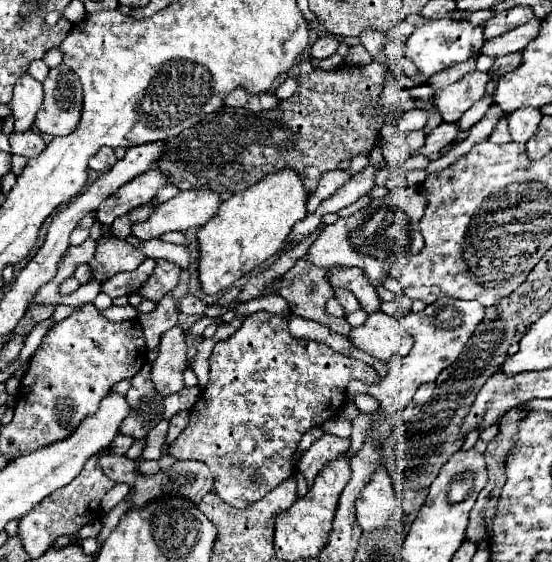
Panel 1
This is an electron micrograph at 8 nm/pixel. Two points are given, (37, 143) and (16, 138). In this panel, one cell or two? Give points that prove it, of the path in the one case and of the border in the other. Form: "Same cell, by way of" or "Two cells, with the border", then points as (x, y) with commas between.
Same cell, by way of (27, 137)

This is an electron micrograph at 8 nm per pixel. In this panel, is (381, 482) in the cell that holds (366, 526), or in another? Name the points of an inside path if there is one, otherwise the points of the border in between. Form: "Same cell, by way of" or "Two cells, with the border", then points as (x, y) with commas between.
Same cell, by way of (385, 495)

